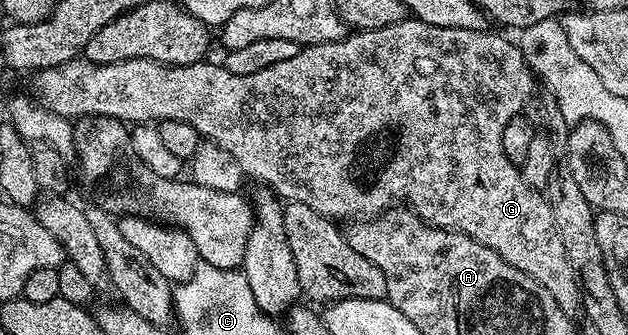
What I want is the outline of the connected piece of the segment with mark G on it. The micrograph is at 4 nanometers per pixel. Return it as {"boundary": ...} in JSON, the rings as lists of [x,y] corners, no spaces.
{"boundary":[[[407,17],[395,25],[387,25],[374,31],[349,33],[337,43],[311,44],[302,46],[295,57],[287,61],[279,61],[276,65],[267,65],[267,69],[259,69],[259,73],[236,75],[224,65],[217,67],[210,61],[192,63],[182,67],[168,67],[166,63],[156,63],[153,59],[128,59],[118,63],[90,63],[84,57],[67,61],[58,67],[48,67],[32,76],[33,91],[38,103],[54,115],[66,117],[88,117],[98,119],[119,119],[126,125],[159,124],[163,121],[187,121],[191,129],[195,129],[202,140],[222,147],[231,157],[235,157],[241,166],[242,176],[254,179],[278,199],[285,203],[302,203],[325,219],[342,221],[368,221],[385,214],[386,211],[404,205],[414,215],[418,215],[430,227],[441,227],[444,231],[458,231],[475,241],[479,241],[499,255],[505,263],[510,263],[527,277],[535,277],[551,297],[569,316],[573,317],[581,311],[581,285],[572,265],[567,261],[567,253],[563,249],[563,241],[559,237],[559,229],[555,225],[555,217],[551,217],[551,205],[540,190],[525,183],[520,170],[511,161],[507,161],[507,153],[503,153],[503,129],[507,121],[522,114],[524,103],[535,95],[533,79],[535,72],[523,57],[520,46],[501,35],[488,35],[485,29],[459,29],[458,27],[440,27],[427,25],[423,21]]]}

